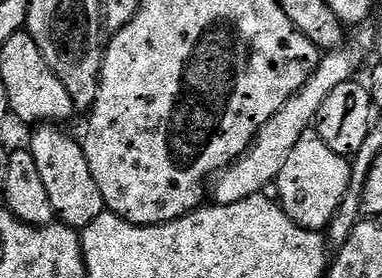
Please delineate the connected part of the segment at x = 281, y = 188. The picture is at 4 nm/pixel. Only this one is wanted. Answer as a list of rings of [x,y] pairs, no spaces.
[[[307,131],[302,141],[292,147],[292,155],[288,155],[288,163],[284,163],[276,182],[276,200],[288,219],[305,229],[325,230],[340,203],[344,203],[344,195],[348,195],[350,166],[351,162],[336,155],[318,133]]]

